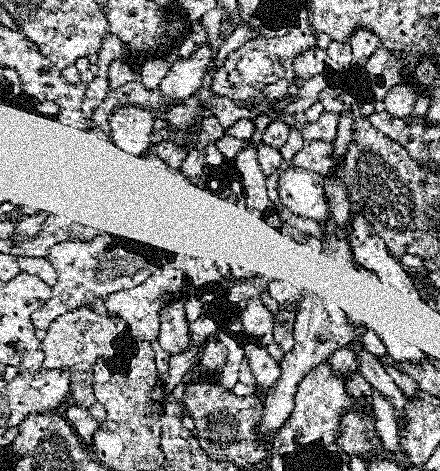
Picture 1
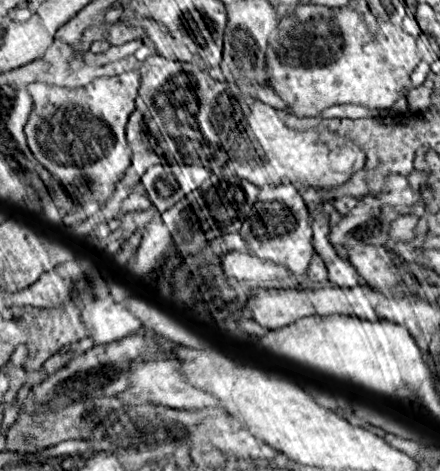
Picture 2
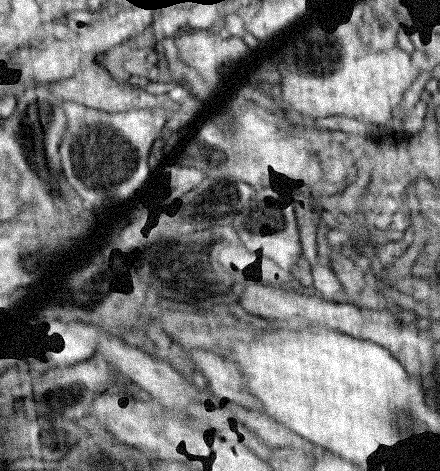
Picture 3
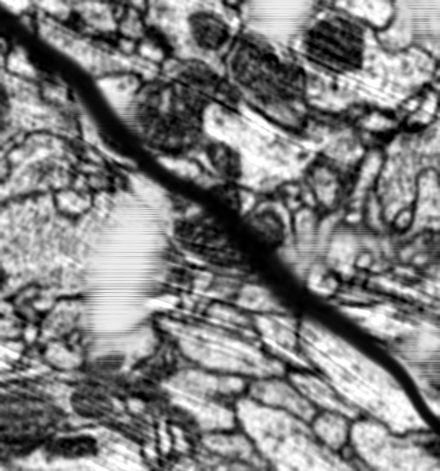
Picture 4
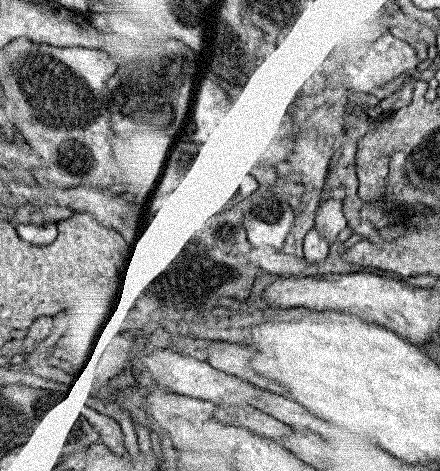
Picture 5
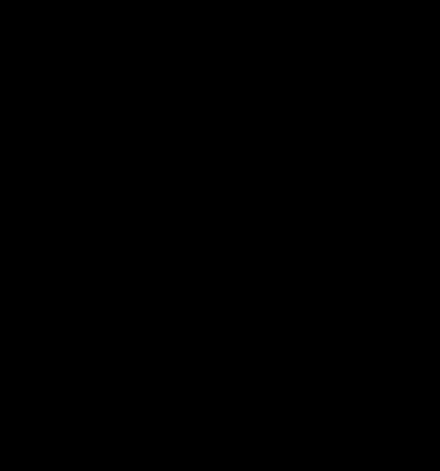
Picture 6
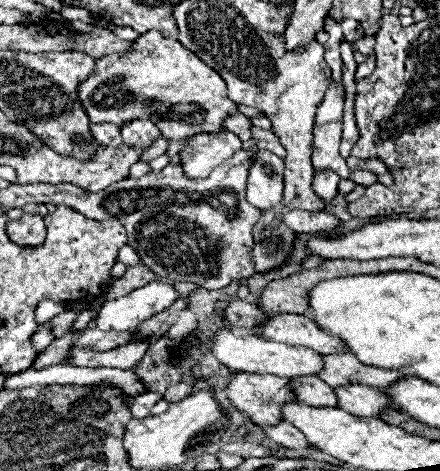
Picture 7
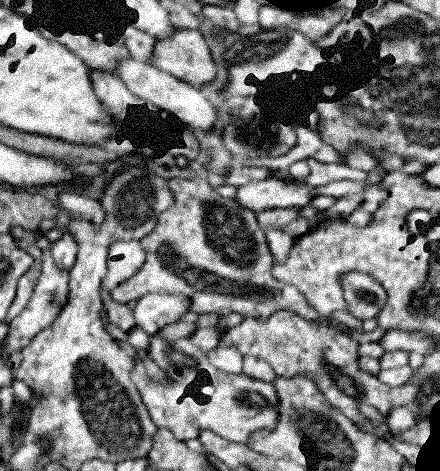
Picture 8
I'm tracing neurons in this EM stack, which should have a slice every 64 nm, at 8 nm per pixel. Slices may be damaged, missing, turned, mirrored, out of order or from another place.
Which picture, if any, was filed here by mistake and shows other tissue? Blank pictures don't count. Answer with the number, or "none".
1

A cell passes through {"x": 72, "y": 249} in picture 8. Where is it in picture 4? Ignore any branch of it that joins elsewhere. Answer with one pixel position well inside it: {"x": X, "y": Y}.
{"x": 321, "y": 282}

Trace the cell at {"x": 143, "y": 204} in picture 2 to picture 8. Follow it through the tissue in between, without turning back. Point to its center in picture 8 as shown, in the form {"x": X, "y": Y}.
{"x": 253, "y": 366}

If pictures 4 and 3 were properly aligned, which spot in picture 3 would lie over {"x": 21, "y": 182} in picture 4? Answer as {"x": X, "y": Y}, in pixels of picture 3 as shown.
{"x": 12, "y": 271}

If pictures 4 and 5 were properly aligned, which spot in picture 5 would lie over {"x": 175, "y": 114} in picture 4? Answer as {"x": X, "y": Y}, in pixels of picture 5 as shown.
{"x": 154, "y": 91}

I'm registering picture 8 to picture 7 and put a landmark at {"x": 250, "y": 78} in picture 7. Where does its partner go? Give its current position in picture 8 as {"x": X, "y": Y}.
{"x": 102, "y": 370}

